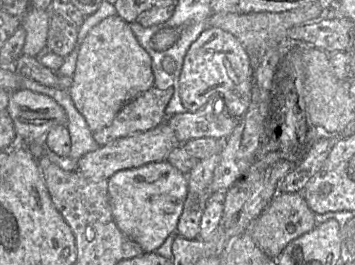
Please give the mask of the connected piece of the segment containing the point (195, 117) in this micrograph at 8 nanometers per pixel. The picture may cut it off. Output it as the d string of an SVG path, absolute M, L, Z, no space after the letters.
M221 97L210 98L198 111L176 114L166 118L180 144L196 138L225 140L241 118L228 113Z

